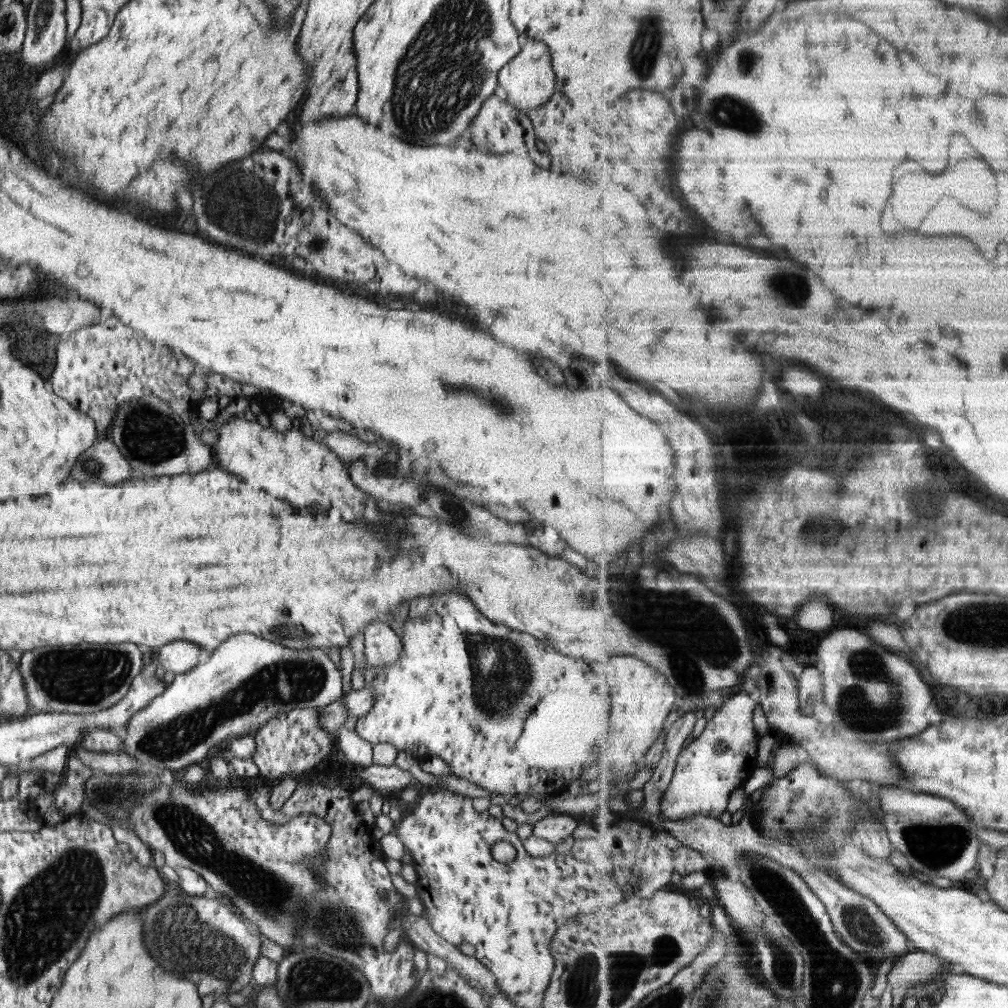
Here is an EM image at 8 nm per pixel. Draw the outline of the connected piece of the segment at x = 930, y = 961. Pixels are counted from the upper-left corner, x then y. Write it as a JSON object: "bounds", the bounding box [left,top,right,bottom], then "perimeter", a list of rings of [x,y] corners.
{"bounds":[888,950,954,1006],"perimeter":[[[912,950],[899,958],[888,975],[889,982],[894,986],[894,1004],[902,1006],[914,986],[931,982],[954,966],[953,962],[927,950]]]}

